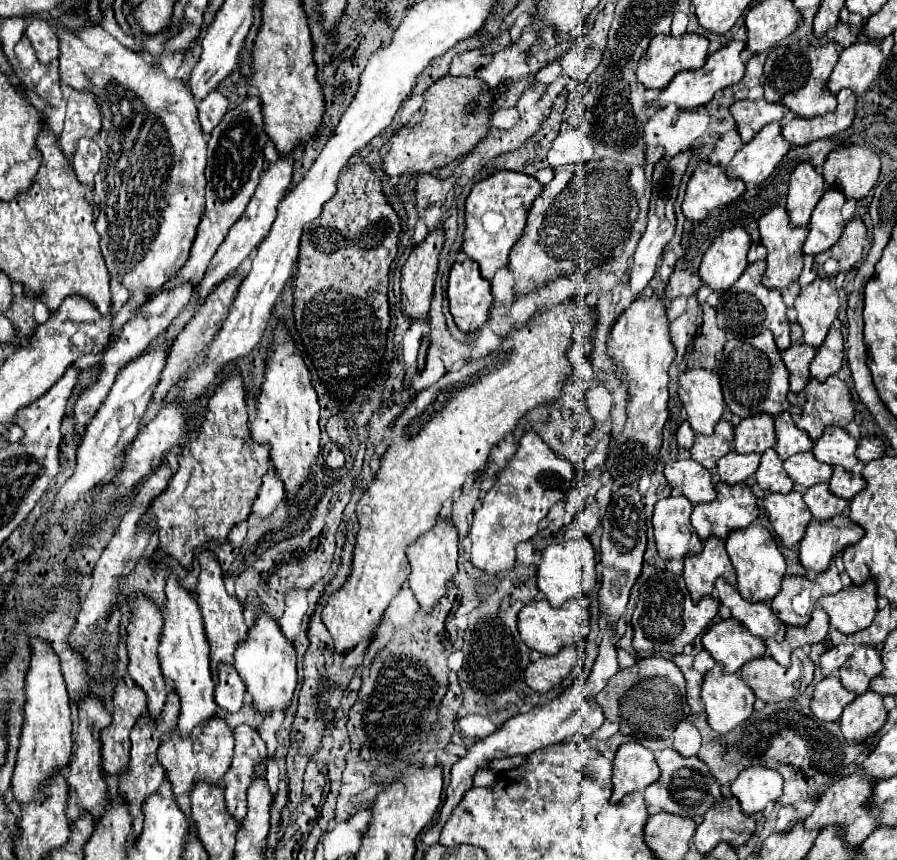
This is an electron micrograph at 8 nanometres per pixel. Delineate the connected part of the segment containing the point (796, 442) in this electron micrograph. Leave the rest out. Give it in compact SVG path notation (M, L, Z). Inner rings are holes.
M788 412L774 416L774 430L776 430L774 450L782 460L790 458L796 452L812 450L812 446L814 446L814 442L808 438L808 432L796 428L796 424Z

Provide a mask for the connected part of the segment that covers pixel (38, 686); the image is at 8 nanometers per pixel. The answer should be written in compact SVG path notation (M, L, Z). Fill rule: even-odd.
M28 638L28 642L30 664L24 680L24 722L20 734L20 748L16 756L16 770L12 776L12 790L18 804L30 800L44 800L44 796L40 794L42 786L50 780L50 776L56 770L68 766L68 754L72 754L72 710L66 682L60 670L60 658L46 640Z

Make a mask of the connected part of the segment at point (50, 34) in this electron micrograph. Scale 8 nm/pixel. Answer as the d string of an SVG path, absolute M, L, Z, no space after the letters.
M34 18L28 26L26 26L26 36L30 38L36 56L40 58L40 62L48 64L52 60L58 58L60 50L58 50L58 38L56 32L52 30L52 26L46 20L38 20Z

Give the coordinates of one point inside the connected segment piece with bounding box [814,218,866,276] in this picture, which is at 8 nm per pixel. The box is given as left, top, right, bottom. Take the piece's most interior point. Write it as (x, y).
(847, 251)

